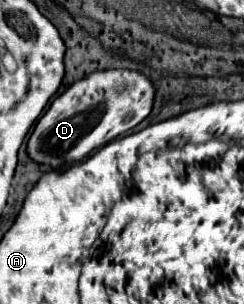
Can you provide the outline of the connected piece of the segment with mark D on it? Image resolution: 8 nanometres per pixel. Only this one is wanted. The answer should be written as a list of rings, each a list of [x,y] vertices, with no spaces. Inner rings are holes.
[[[105,69],[73,83],[63,95],[55,97],[49,111],[39,119],[29,137],[27,153],[33,161],[61,167],[69,161],[85,159],[93,149],[107,145],[125,131],[139,125],[153,109],[155,85],[133,69]]]

